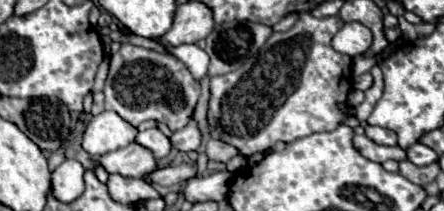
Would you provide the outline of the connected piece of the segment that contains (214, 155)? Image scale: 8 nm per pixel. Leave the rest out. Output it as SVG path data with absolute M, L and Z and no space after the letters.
M210 139L208 145L206 145L206 155L208 155L210 161L222 161L222 163L228 163L234 155L238 155L238 149L234 149L234 147L228 145L228 143Z

